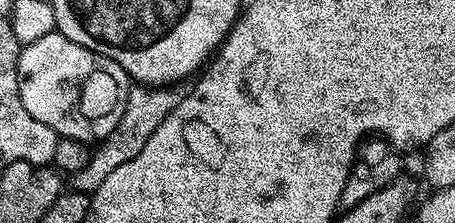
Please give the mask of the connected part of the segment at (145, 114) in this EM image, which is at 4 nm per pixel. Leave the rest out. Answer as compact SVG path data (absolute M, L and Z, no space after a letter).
M132 86L128 89L126 98L126 110L118 122L118 126L106 139L99 141L95 145L94 151L88 157L88 164L85 168L71 177L71 187L78 192L95 192L98 186L106 178L106 174L111 174L113 170L118 170L122 162L130 162L137 154L142 154L142 146L146 146L146 141L150 139L150 134L162 126L164 119L174 111L182 99L181 89L176 86Z

